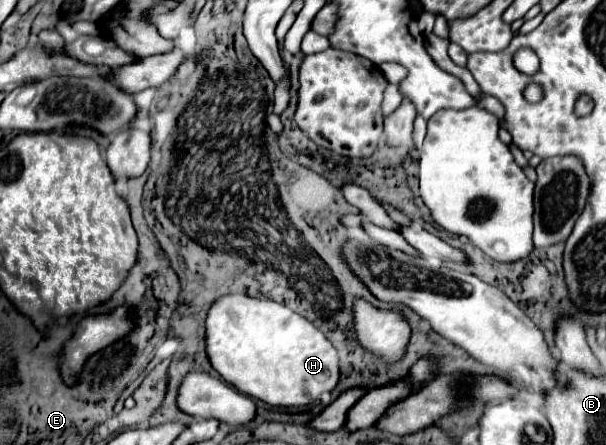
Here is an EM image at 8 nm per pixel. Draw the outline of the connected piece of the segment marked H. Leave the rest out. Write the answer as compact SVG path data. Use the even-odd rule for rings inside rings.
M228 294L218 298L206 318L206 350L212 368L240 392L276 408L308 406L322 392L332 392L340 382L338 352L332 342L312 326L304 316L266 298L250 298L244 294Z

